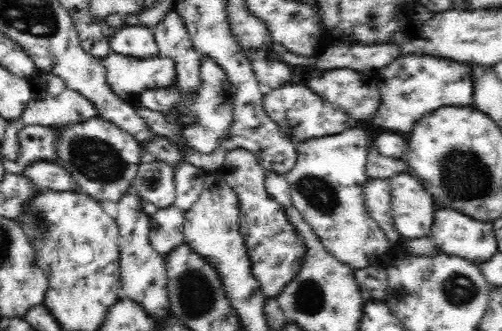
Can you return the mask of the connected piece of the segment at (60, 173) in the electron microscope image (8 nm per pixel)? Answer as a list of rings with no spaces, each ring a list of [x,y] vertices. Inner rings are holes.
[[[35,161],[22,170],[39,189],[49,188],[54,191],[77,191],[78,184],[61,164],[55,161]]]

